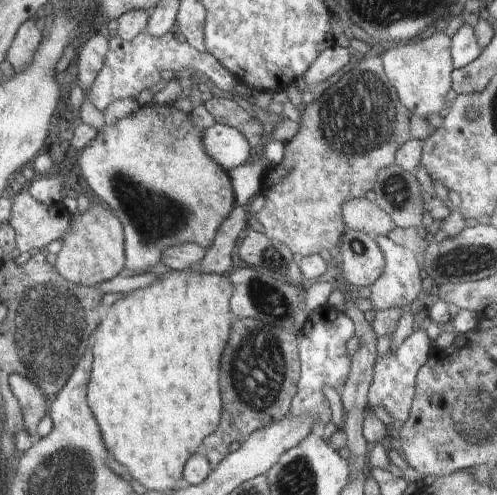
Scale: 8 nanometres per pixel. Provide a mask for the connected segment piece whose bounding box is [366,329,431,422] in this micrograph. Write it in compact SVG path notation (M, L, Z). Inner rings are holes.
M415 329L398 348L392 350L390 347L386 356L377 356L372 384L366 395L366 405L368 405L366 411L373 412L374 408L384 408L394 421L404 422L410 416L412 401L416 394L416 375L428 362L430 349L430 339L426 332Z

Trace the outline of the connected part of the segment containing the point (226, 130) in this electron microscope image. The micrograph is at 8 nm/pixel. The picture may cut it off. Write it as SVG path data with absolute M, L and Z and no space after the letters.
M216 123L204 129L202 146L206 154L225 171L246 164L250 158L250 145L247 137L228 125Z

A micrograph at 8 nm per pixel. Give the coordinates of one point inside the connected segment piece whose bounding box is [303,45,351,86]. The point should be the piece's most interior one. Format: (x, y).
(334, 58)

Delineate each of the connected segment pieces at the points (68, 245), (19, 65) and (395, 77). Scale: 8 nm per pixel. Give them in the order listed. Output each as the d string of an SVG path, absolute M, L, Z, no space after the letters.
M90 200L84 213L73 214L70 226L63 235L55 267L68 282L82 286L96 286L100 280L114 278L122 268L126 268L124 227L121 220L110 210Z
M29 19L18 29L8 53L8 61L16 72L22 72L24 66L32 62L43 37L34 19Z
M444 29L432 33L432 36L427 38L379 49L386 78L394 86L402 106L406 106L412 115L416 114L423 119L434 112L446 109L446 94L451 89L451 74L454 69L451 58L451 38Z

